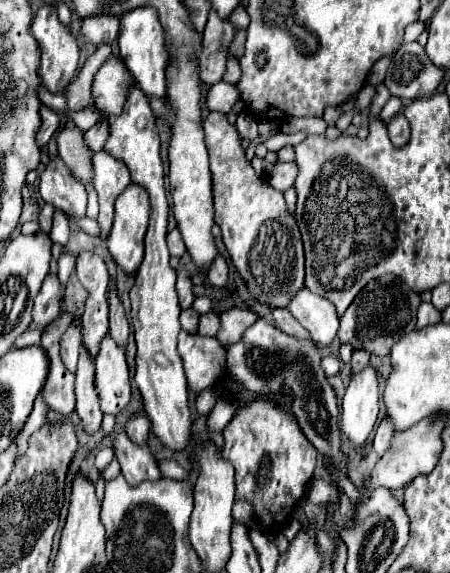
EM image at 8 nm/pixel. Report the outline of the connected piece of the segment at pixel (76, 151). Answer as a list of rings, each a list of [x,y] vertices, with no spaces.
[[[65,128],[57,138],[57,154],[63,164],[71,170],[73,178],[77,178],[85,188],[93,186],[93,162],[91,150],[85,142],[85,132],[81,128]]]

